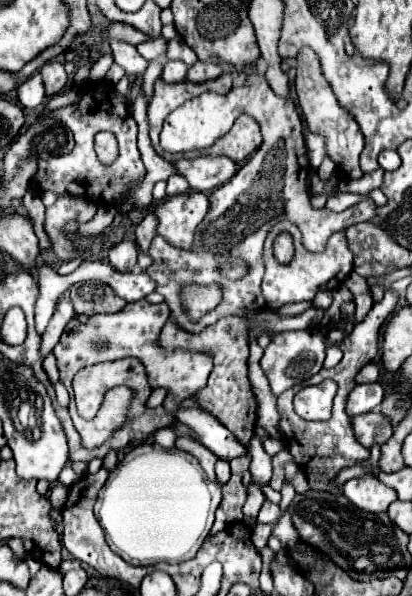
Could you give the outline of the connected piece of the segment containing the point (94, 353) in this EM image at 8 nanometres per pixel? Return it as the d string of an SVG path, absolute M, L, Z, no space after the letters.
M138 300L128 304L124 310L116 314L102 314L102 316L74 316L62 336L58 346L54 348L54 356L58 360L60 382L72 394L72 378L78 370L86 366L94 366L106 360L120 360L120 358L138 358L144 360L144 368L148 374L150 388L164 388L166 400L164 410L174 412L182 404L182 400L190 398L200 386L206 386L208 374L212 370L210 354L190 354L188 350L174 350L174 354L166 354L158 346L158 332L166 324L166 304L148 304L146 300Z

